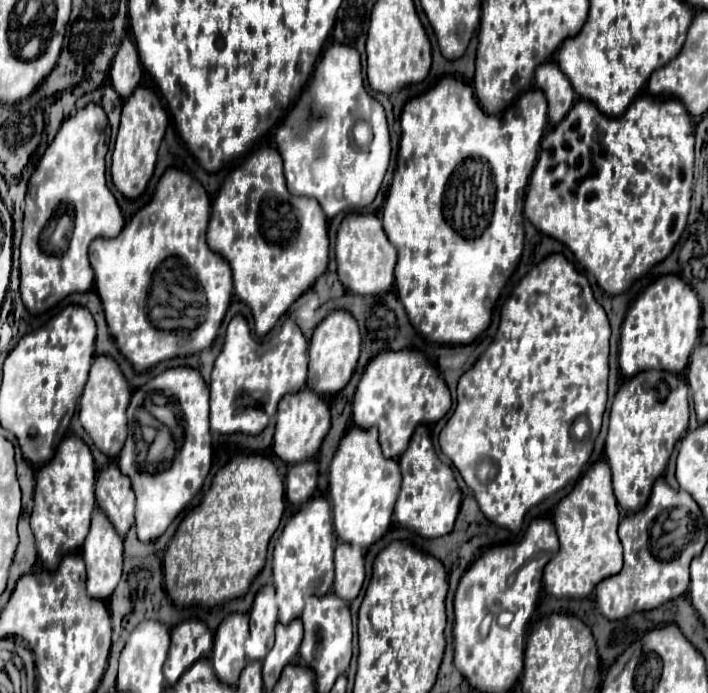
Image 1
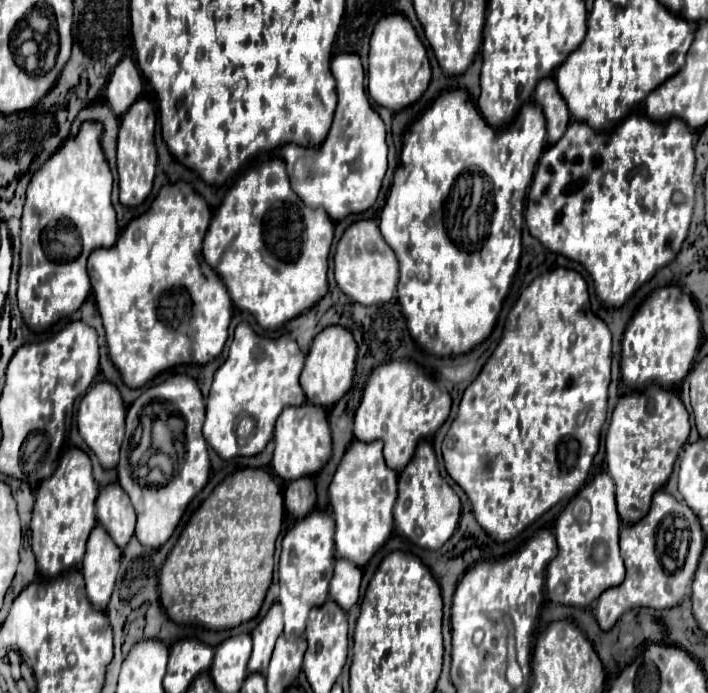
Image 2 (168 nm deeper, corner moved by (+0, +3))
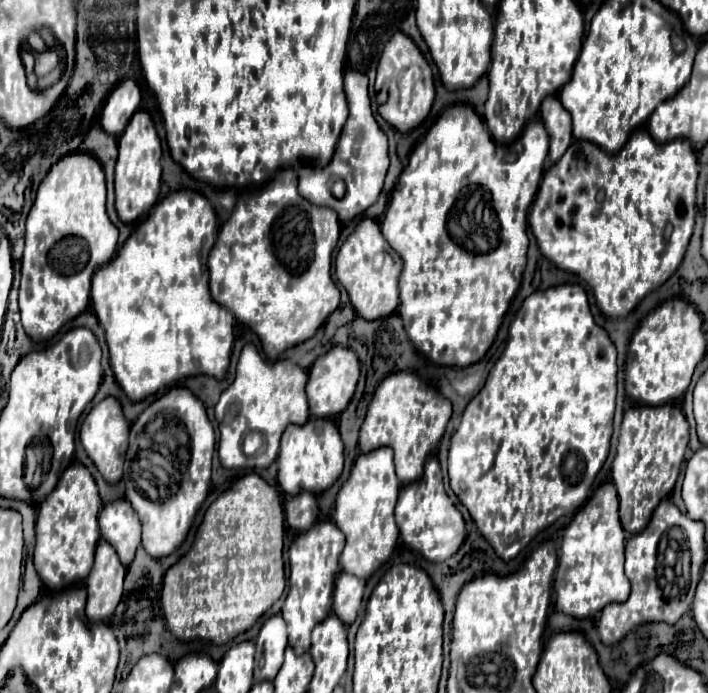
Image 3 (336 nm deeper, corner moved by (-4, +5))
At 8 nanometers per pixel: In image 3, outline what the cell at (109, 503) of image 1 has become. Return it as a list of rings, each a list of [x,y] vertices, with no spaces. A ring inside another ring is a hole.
[[[115,500],[105,504],[99,516],[101,538],[109,542],[123,566],[129,566],[135,558],[135,550],[141,544],[141,524],[135,510],[127,500]]]

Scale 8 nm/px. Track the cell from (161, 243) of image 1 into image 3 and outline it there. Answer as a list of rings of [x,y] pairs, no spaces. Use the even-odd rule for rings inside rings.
[[[177,190],[177,192],[171,192],[169,196],[165,196],[159,204],[155,204],[151,216],[147,216],[137,226],[137,230],[129,236],[129,240],[119,250],[117,258],[113,262],[101,266],[101,270],[97,270],[97,274],[93,276],[91,306],[93,306],[93,312],[97,316],[97,320],[99,320],[99,324],[105,328],[105,340],[107,340],[107,346],[109,346],[109,360],[111,360],[111,368],[113,368],[115,380],[119,382],[119,386],[123,388],[123,392],[127,394],[127,398],[131,402],[141,402],[147,396],[155,394],[157,390],[173,386],[181,378],[187,378],[187,376],[207,374],[207,376],[213,376],[217,380],[223,380],[227,376],[229,360],[231,360],[231,348],[233,348],[233,324],[235,324],[235,318],[233,318],[233,314],[229,314],[229,310],[225,310],[223,306],[215,304],[211,294],[209,294],[209,270],[205,266],[207,266],[207,258],[209,258],[209,252],[211,252],[215,240],[217,240],[217,216],[215,216],[215,210],[209,204],[209,200],[205,204],[205,196],[201,196],[201,194],[197,194],[193,190]]]

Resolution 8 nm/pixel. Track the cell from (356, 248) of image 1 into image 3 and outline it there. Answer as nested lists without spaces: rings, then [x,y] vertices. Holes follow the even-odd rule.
[[[363,220],[343,242],[335,258],[335,276],[347,290],[351,306],[363,320],[379,320],[391,316],[399,306],[397,278],[401,274],[401,258],[389,250],[381,228],[375,220]]]

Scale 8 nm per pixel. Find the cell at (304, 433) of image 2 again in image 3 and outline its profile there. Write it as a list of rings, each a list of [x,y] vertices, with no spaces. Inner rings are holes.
[[[309,418],[305,426],[287,426],[279,450],[279,486],[287,496],[301,492],[321,494],[331,488],[343,472],[343,442],[333,420]]]

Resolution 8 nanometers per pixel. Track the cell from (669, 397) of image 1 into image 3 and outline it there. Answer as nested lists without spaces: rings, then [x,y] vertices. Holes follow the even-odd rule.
[[[639,406],[625,412],[611,476],[621,504],[621,526],[627,534],[639,534],[649,524],[659,502],[671,494],[685,460],[687,442],[689,424],[677,406]]]

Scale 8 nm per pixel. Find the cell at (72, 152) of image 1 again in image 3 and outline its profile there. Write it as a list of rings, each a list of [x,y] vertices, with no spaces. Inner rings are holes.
[[[89,154],[61,158],[37,190],[27,218],[19,288],[21,324],[33,342],[49,340],[65,322],[87,310],[91,276],[115,256],[119,230],[105,212],[105,196],[103,168]]]

